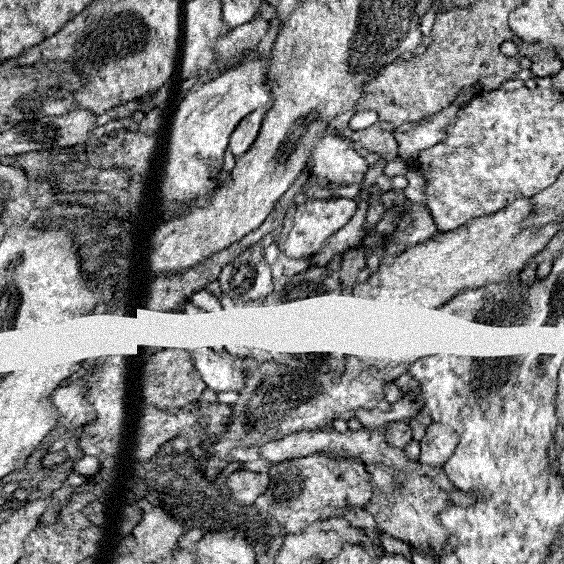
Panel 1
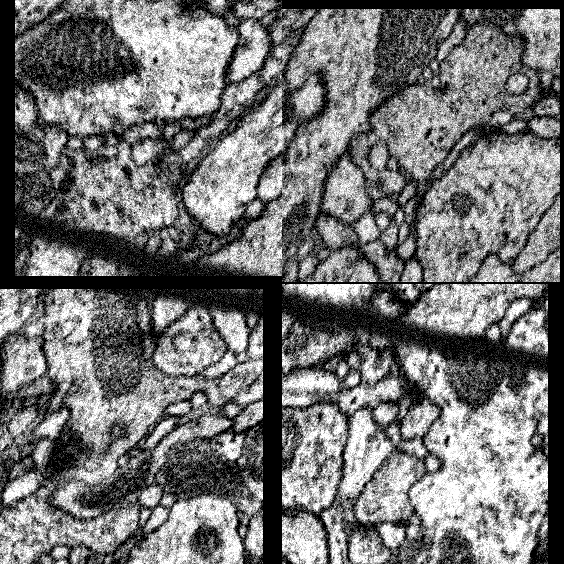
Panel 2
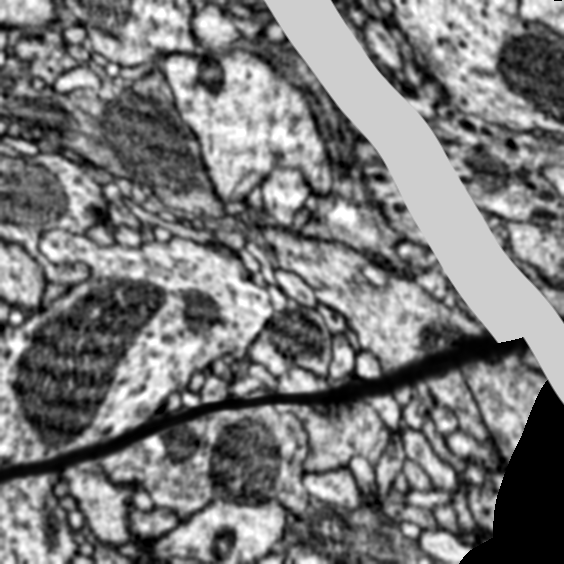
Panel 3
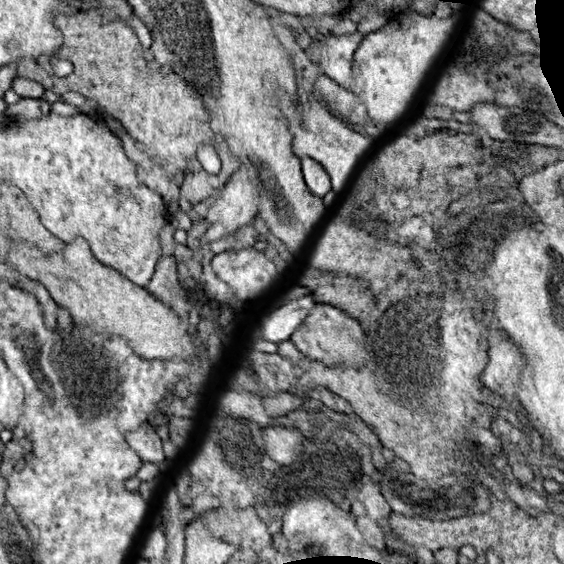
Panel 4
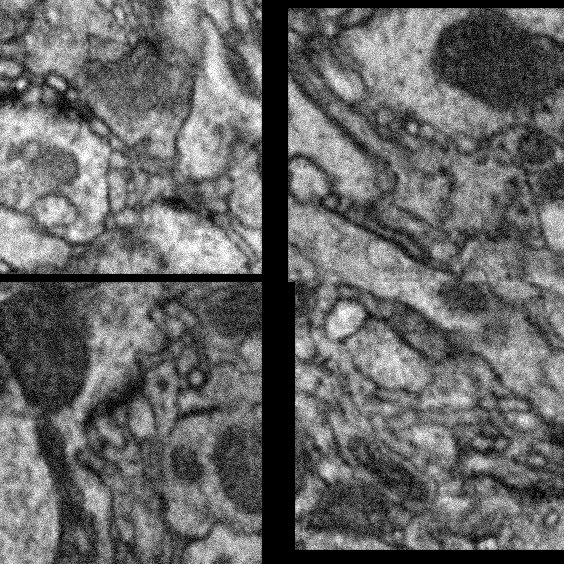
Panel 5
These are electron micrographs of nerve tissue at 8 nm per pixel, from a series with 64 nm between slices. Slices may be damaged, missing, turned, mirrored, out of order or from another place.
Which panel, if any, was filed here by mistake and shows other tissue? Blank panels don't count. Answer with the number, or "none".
none

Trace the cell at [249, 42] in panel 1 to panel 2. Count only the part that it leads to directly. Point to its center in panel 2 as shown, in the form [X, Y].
[113, 195]

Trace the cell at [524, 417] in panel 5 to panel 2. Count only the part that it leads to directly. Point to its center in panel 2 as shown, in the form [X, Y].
[23, 419]

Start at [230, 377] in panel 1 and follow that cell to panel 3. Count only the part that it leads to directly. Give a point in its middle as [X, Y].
[343, 355]

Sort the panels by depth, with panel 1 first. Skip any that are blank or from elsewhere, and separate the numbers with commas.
1, 4, 2, 5, 3

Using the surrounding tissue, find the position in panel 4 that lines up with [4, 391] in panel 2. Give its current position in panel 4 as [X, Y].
[525, 402]

